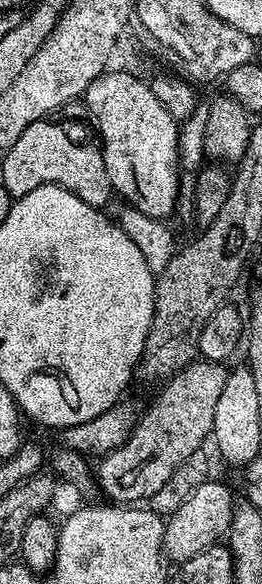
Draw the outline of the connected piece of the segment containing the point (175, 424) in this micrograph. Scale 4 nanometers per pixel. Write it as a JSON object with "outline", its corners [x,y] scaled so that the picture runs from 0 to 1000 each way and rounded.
{"outline":[[[748,616],[634,649],[626,668],[550,709],[542,704],[527,711],[469,764],[374,786],[374,837],[393,837],[439,863],[546,863],[615,842],[668,803],[737,774],[779,769],[775,755],[809,748],[813,711],[828,707],[828,685],[870,639],[855,622]]]}

